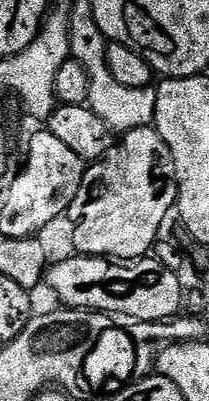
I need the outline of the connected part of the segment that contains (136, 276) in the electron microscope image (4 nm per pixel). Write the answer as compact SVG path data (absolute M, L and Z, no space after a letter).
M72 254L69 260L60 260L47 269L46 284L56 291L56 296L61 300L61 305L72 310L91 310L94 312L117 312L126 314L130 318L143 320L171 320L172 317L181 315L180 303L185 303L186 292L180 289L180 276L167 269L162 262L155 258L141 258L117 262L115 259L101 258L98 256L85 256Z

